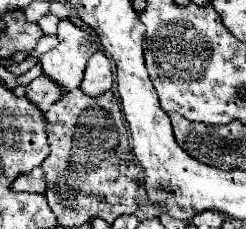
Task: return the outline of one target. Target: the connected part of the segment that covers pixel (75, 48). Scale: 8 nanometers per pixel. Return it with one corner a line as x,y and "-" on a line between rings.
60,20
60,26
58,26
58,40
60,44
52,50
52,52
46,52
40,56
40,62
42,62
42,70
44,74
56,82
62,90
62,94
68,94
72,92
74,88
80,86
82,82
82,76
84,76
84,68
88,64
88,58
98,50
98,44
96,44
96,36
82,30
82,28
76,28
70,20

